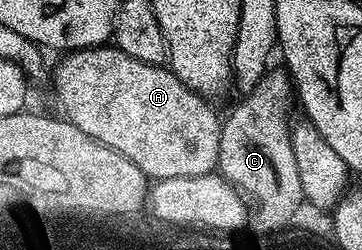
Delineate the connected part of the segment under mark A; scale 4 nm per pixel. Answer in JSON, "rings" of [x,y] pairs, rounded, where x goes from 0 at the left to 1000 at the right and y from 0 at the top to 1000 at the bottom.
{"rings":[[[298,172],[257,196],[202,196],[169,228],[177,232],[155,276],[155,372],[177,432],[174,464],[218,524],[331,608],[431,724],[569,700],[599,672],[610,472],[597,472],[594,444],[575,424],[583,416],[514,352],[472,272],[359,236],[359,220]]]}

